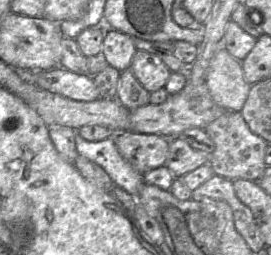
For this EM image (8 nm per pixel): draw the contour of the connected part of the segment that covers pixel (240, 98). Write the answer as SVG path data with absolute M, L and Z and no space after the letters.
M220 48L210 61L206 86L217 106L227 111L240 112L251 85L244 78L241 62Z

